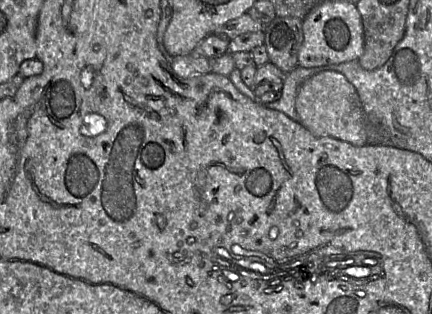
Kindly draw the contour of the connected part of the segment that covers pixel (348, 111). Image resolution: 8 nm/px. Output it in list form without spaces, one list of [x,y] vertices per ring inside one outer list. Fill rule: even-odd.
[[[323,71],[300,86],[295,110],[299,123],[316,137],[333,137],[355,146],[367,144],[365,111],[354,86],[337,71]]]

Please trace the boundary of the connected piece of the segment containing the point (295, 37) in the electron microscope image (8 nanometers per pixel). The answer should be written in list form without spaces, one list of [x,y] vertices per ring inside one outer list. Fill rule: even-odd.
[[[276,16],[264,27],[264,35],[269,62],[284,74],[294,70],[303,41],[302,19]]]

